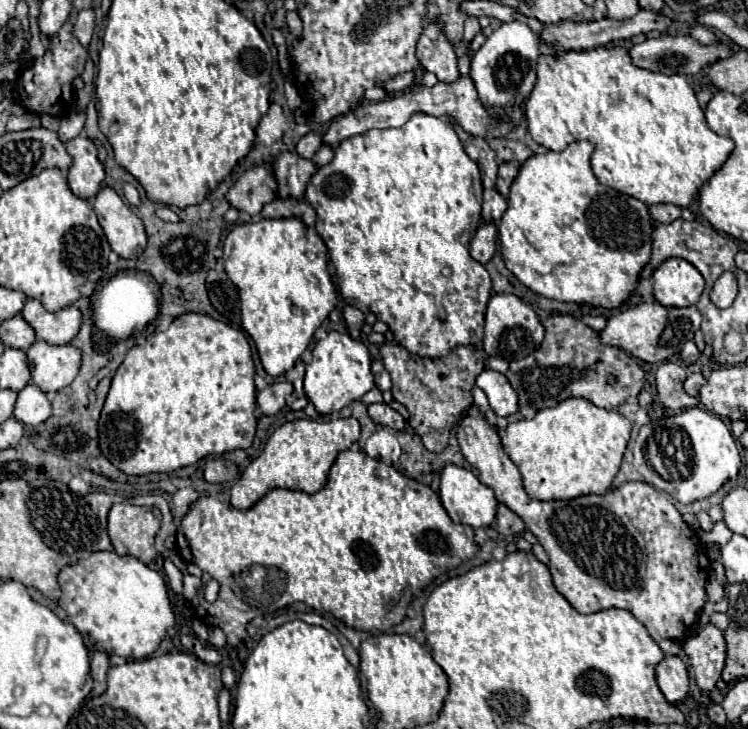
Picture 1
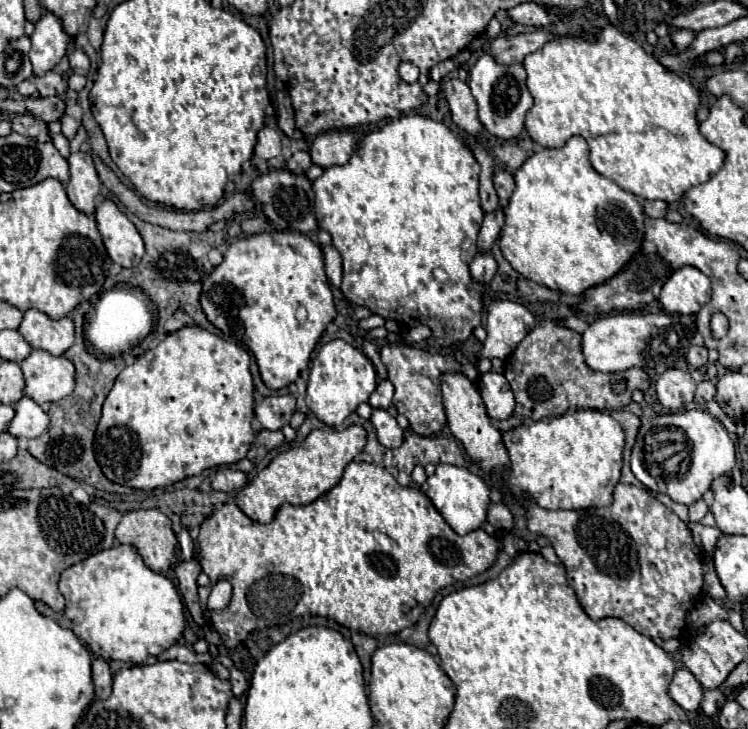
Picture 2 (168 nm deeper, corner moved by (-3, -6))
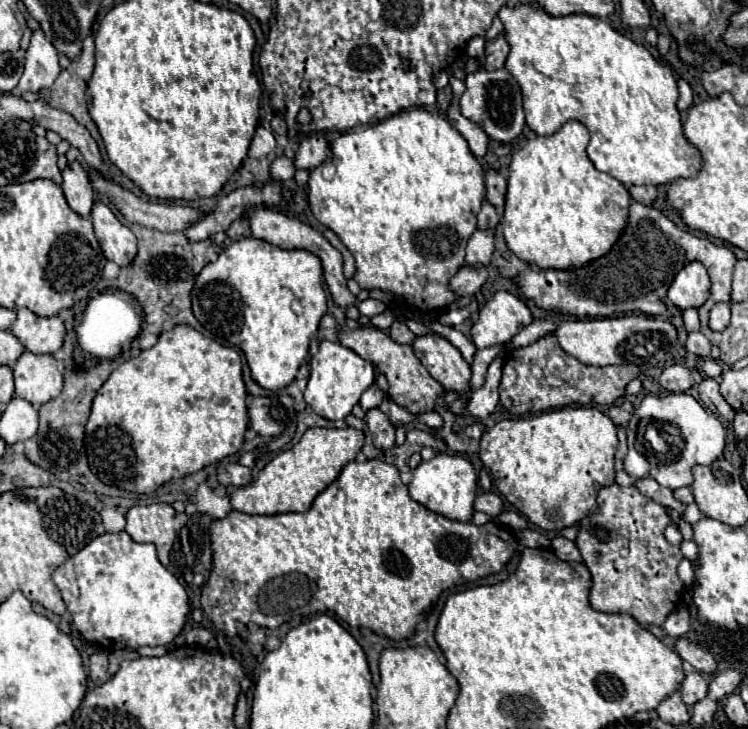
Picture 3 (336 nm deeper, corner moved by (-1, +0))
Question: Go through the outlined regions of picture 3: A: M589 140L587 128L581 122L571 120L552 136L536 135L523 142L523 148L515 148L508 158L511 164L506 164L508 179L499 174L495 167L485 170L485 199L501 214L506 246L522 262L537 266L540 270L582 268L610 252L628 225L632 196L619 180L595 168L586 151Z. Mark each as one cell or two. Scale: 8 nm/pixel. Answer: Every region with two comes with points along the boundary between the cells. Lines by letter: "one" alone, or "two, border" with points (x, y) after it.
A: two, border (508, 179), (505, 197), (502, 214)

